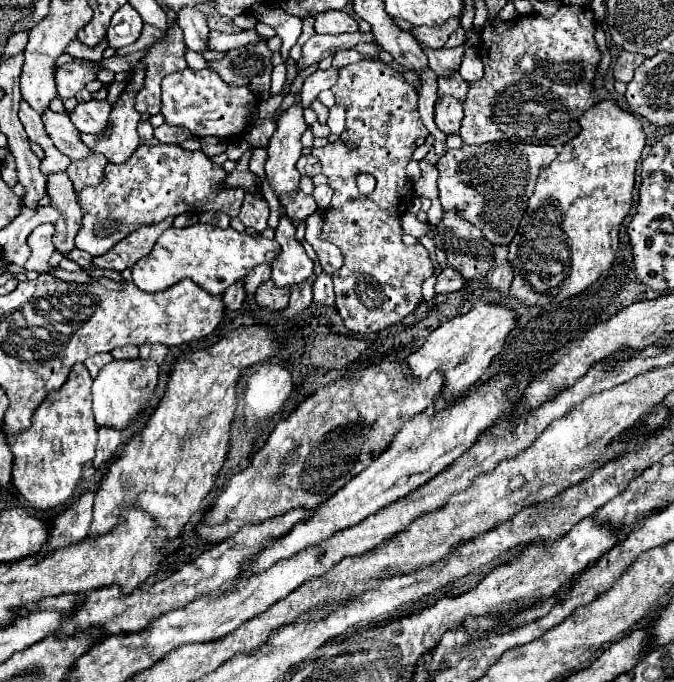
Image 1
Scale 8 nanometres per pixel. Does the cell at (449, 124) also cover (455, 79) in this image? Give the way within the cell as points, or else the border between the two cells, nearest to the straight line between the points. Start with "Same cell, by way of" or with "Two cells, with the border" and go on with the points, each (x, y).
Two cells, with the border (438, 100), (441, 100), (444, 96), (451, 96), (455, 97), (455, 99), (458, 99), (462, 104)

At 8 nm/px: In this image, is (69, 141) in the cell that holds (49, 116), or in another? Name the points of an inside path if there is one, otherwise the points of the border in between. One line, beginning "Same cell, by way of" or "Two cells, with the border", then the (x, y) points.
Same cell, by way of (65, 125)

